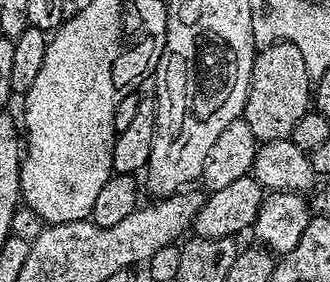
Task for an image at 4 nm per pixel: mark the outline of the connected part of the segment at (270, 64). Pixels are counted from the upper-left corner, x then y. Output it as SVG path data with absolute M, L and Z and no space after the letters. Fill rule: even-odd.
M277 39L272 45L264 45L256 52L251 82L247 92L247 102L243 108L242 120L253 127L256 142L281 141L290 138L293 127L297 127L297 119L305 115L313 105L313 74L305 63L305 55L289 40Z

